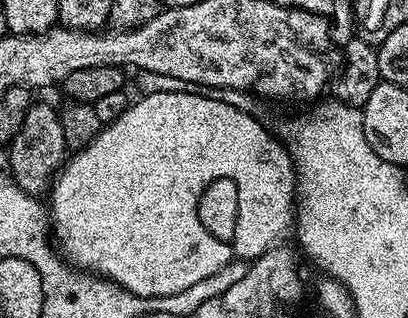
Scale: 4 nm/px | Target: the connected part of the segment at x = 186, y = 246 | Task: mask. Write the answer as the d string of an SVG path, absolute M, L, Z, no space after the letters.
M154 92L137 99L137 102L135 99L129 105L126 112L122 112L122 116L118 116L118 120L107 123L89 146L83 146L65 161L50 187L50 226L54 231L59 253L73 267L84 272L95 272L138 298L163 300L166 296L174 296L193 284L198 284L198 280L206 280L206 276L214 276L214 272L226 268L226 264L233 260L255 260L262 257L283 239L280 237L291 226L293 229L294 211L298 206L296 166L288 155L287 146L273 131L272 135L259 122L256 114L248 114L244 110L234 108L234 104L226 104L222 100L210 100L203 92Z

